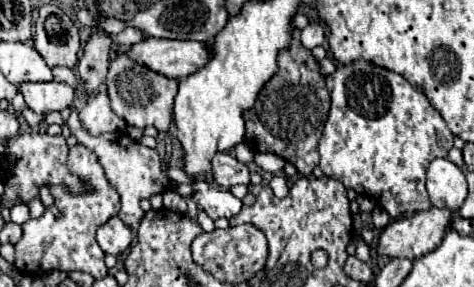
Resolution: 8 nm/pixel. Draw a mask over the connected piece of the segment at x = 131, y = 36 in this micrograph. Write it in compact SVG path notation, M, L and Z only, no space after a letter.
M127 26L121 34L117 34L115 36L115 40L117 40L117 44L119 46L133 46L133 44L139 44L139 42L143 42L145 40L145 34L139 30L139 28L135 28L135 26Z

